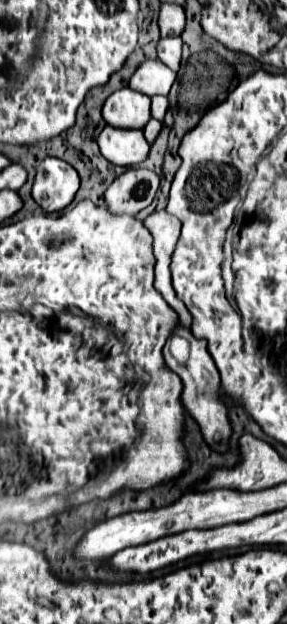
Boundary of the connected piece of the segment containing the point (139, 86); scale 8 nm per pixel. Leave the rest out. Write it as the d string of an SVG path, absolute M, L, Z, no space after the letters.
M149 59L149 61L139 63L139 67L129 79L129 87L149 97L167 95L175 77L177 73L171 71L165 63L161 63L159 59Z

